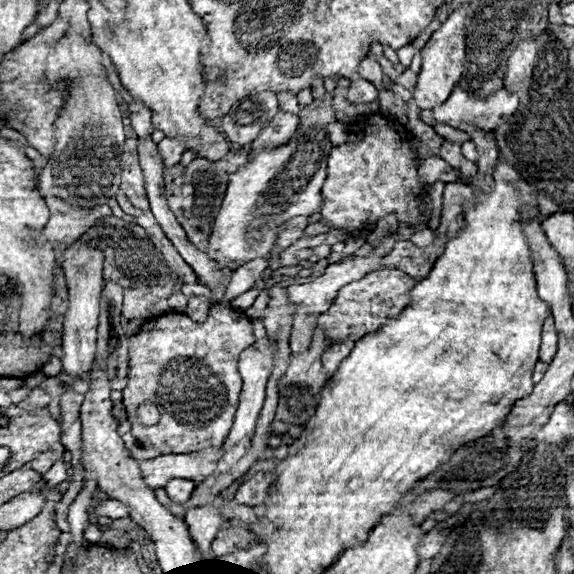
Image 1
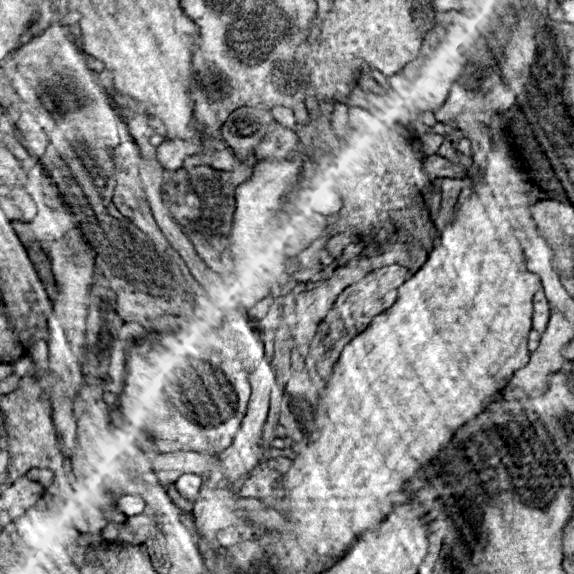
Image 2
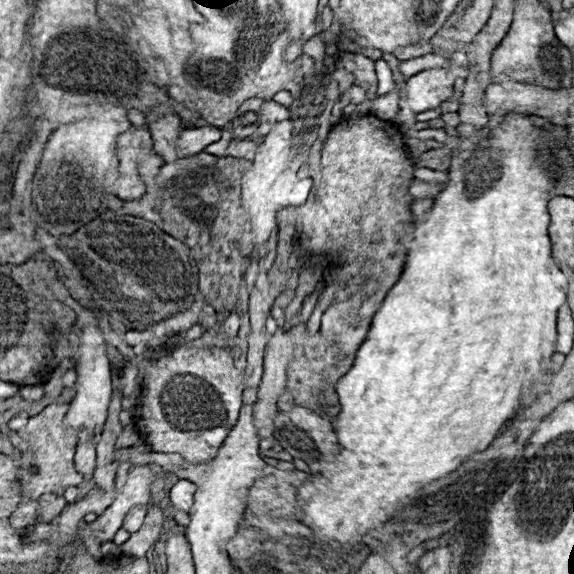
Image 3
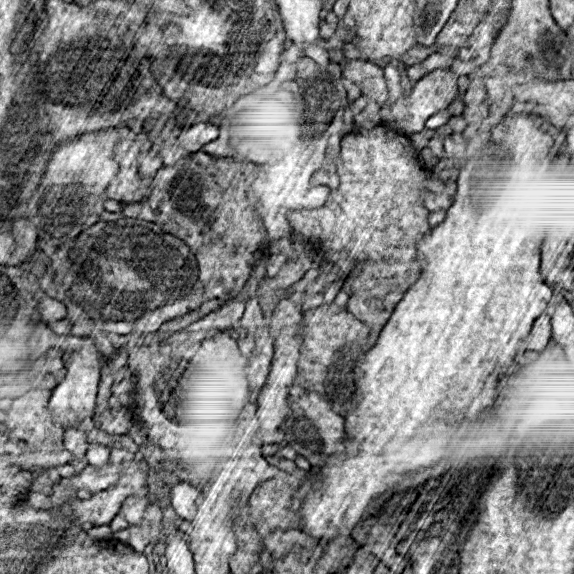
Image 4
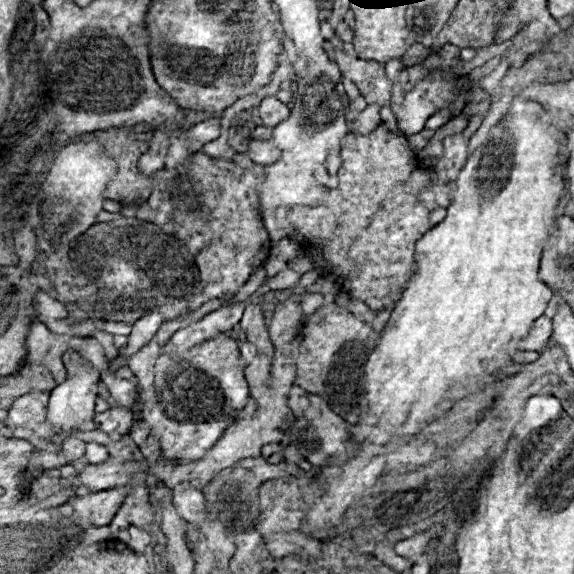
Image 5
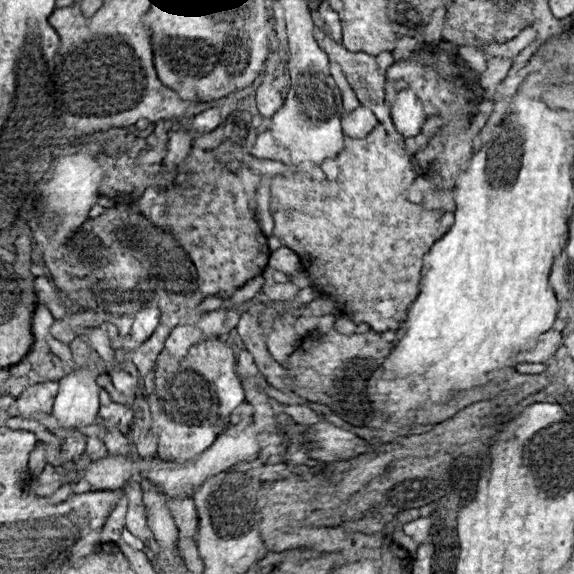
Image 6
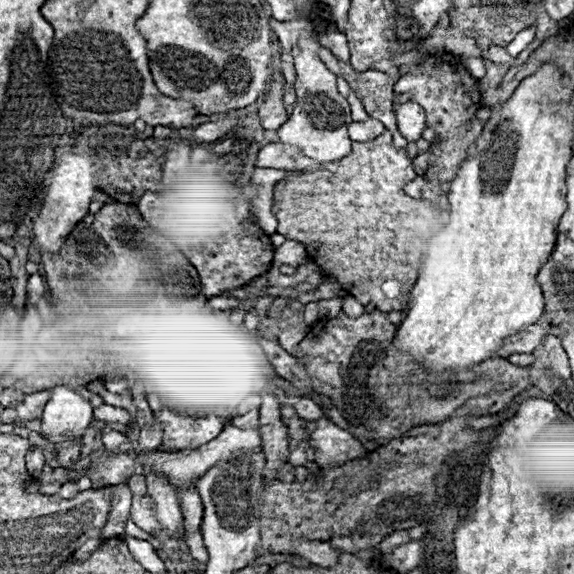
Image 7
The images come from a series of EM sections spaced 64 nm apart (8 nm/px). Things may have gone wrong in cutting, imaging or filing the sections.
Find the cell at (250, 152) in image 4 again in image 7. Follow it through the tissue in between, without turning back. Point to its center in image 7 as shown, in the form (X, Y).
(285, 158)

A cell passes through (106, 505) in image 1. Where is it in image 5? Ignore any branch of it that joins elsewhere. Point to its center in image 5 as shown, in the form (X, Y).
(140, 509)

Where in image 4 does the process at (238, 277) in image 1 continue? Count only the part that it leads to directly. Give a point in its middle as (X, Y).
(208, 326)

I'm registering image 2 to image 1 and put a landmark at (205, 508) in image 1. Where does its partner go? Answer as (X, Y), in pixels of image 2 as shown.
(211, 500)

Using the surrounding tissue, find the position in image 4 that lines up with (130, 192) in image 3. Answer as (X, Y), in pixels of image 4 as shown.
(132, 196)

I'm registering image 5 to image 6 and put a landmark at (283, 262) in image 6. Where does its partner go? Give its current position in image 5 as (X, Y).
(284, 252)

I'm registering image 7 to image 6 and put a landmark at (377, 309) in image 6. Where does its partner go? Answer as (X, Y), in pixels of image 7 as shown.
(382, 289)

